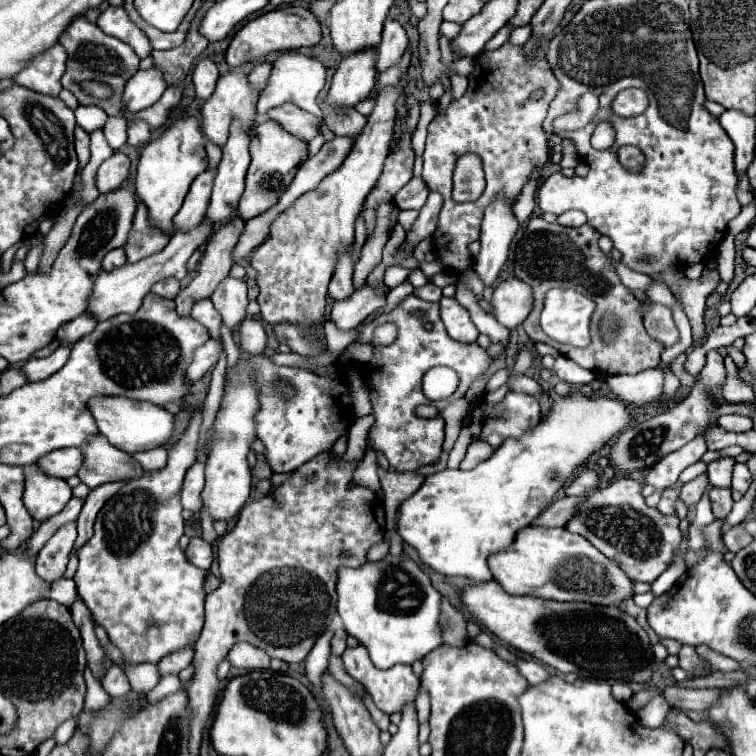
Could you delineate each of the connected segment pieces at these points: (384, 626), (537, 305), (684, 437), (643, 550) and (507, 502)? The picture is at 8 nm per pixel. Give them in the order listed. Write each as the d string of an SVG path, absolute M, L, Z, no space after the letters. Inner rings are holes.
M387 554L379 562L365 562L359 568L339 568L337 570L337 612L345 624L347 634L355 636L371 656L371 662L387 670L395 664L413 664L415 660L425 658L431 650L443 644L439 632L439 612L441 612L441 594L433 588L429 576L411 560L401 556Z
M531 216L523 238L517 242L515 270L513 270L521 282L531 286L533 296L535 296L533 310L527 316L527 320L523 322L523 328L533 342L545 342L545 344L557 348L559 354L577 362L581 368L597 370L603 376L637 374L641 370L655 368L659 364L659 354L661 354L663 346L645 332L641 316L639 316L641 302L621 284L621 280L617 280L617 274L613 272L613 264L611 264L609 256L603 254L601 248L597 246L599 236L601 234L595 228L591 228L589 224L583 224L579 228L567 228L557 222L549 224L541 216ZM551 288L573 288L581 294L587 294L593 302L597 302L597 310L599 310L597 322L601 322L605 316L615 316L617 322L621 324L621 328L613 334L613 338L609 342L605 342L601 338L601 332L597 330L589 348L573 348L569 344L559 344L555 340L549 340L549 336L545 336L545 332L541 332L541 326L537 324L537 320L539 320L539 312L543 308L545 292Z
M713 350L707 354L707 364L701 370L695 386L691 388L691 392L681 400L681 404L675 404L673 408L633 426L627 428L611 446L609 450L609 464L611 468L615 468L621 474L629 474L633 470L645 470L651 468L657 460L661 460L663 456L667 456L669 452L679 450L681 446L685 446L687 442L691 442L695 436L699 436L701 432L705 432L705 428L709 426L709 422L723 414L743 414L743 416L753 416L755 406L753 404L721 404L721 406L713 406L711 400L711 390L717 388L719 384L725 384L725 366L723 366L723 356Z
M631 476L619 478L607 488L597 488L579 504L565 528L569 532L581 534L607 558L619 562L631 580L651 584L671 564L673 552L681 544L681 532L679 518L663 516L657 512L657 508L649 508L641 496L641 488L643 484Z
M579 392L561 396L543 420L531 426L521 438L505 440L491 458L477 464L473 470L443 470L425 478L423 486L401 504L399 536L419 552L419 558L443 576L465 576L473 582L489 582L493 574L487 558L493 552L505 550L515 534L529 526L553 500L553 496L597 454L611 438L623 432L633 420L631 406L619 398L583 396Z

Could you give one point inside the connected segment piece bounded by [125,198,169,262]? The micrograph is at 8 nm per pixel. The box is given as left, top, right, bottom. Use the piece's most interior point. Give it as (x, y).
(144, 239)

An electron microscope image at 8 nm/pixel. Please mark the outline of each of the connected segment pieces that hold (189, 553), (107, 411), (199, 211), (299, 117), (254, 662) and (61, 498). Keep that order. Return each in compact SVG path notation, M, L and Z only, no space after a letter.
M193 536L187 550L185 550L185 556L191 564L195 564L197 568L205 568L209 570L211 562L213 562L213 550L211 550L211 544L205 542L201 536Z
M103 396L89 400L89 410L97 420L99 432L117 448L125 450L127 454L137 454L145 450L153 450L165 446L173 432L175 416L161 406L153 406L149 402L137 402L121 396Z
M205 170L193 180L181 210L173 218L173 234L189 232L191 228L201 224L201 220L203 220L203 216L207 212L209 196L211 196L213 176L215 176L215 170Z
M285 102L285 104L277 106L277 108L271 108L267 114L269 114L269 118L277 120L287 132L291 132L291 134L295 134L299 138L305 138L307 142L313 136L317 136L319 128L321 128L321 122L319 122L317 116L301 110L299 106L291 104L291 102Z
M237 642L227 660L235 668L245 668L245 670L265 670L269 668L269 656L265 650L249 644L249 642Z
M29 464L25 470L25 494L23 502L29 510L29 514L37 520L47 520L49 516L61 512L65 504L71 500L71 488L65 480L47 476L41 472L41 468L35 464Z

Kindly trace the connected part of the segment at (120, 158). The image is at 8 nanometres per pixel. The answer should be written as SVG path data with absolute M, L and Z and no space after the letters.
M113 152L109 160L105 160L97 172L97 188L99 192L111 192L117 190L129 176L131 160L123 152Z

